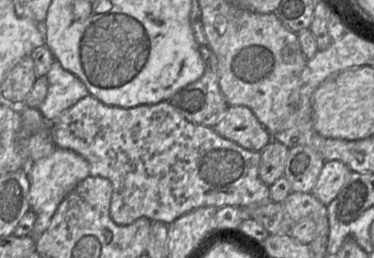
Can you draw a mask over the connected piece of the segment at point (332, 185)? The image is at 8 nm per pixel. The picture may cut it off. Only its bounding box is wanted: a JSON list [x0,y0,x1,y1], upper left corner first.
[311,161,351,206]

